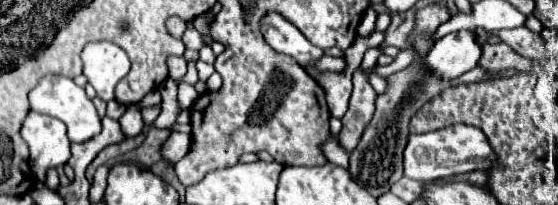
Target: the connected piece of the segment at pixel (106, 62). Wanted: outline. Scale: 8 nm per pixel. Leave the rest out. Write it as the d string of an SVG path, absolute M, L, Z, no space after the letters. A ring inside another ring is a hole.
M111 41L87 43L87 47L81 51L81 61L83 61L83 75L87 79L79 75L73 81L81 87L85 87L85 83L89 81L103 101L113 99L115 85L131 69L127 53Z

